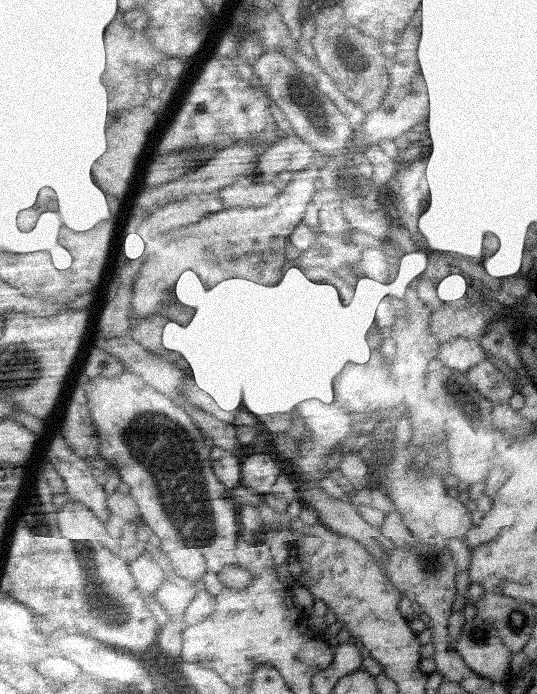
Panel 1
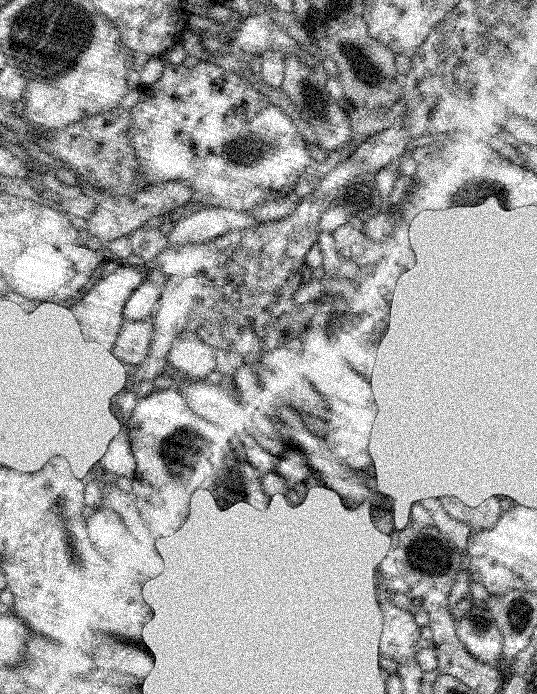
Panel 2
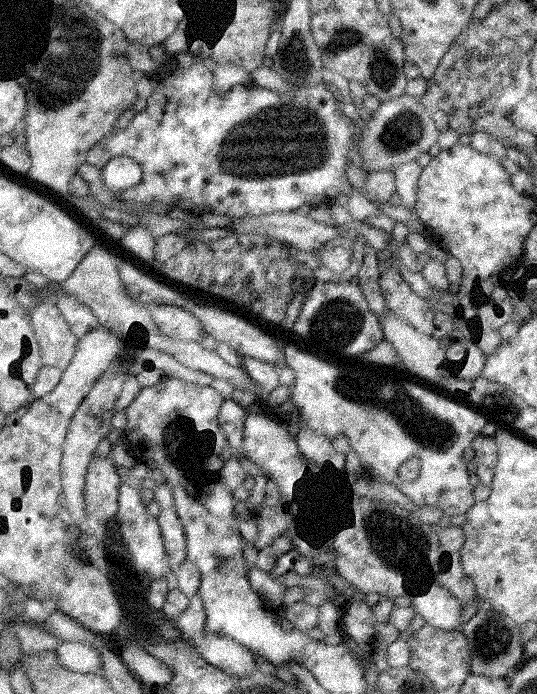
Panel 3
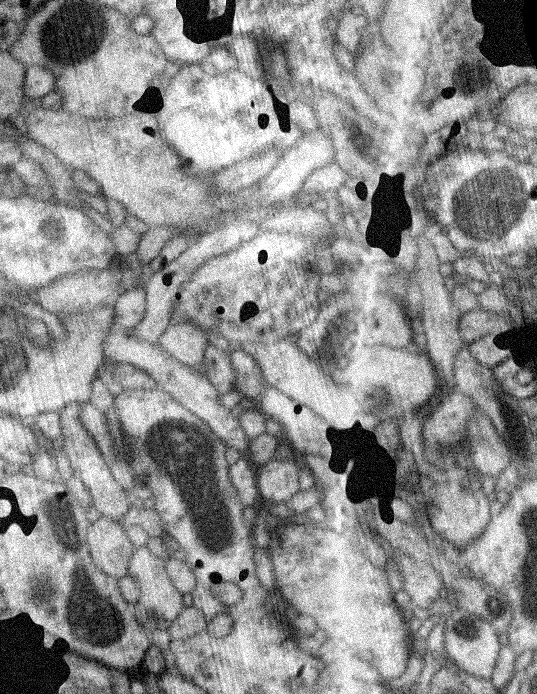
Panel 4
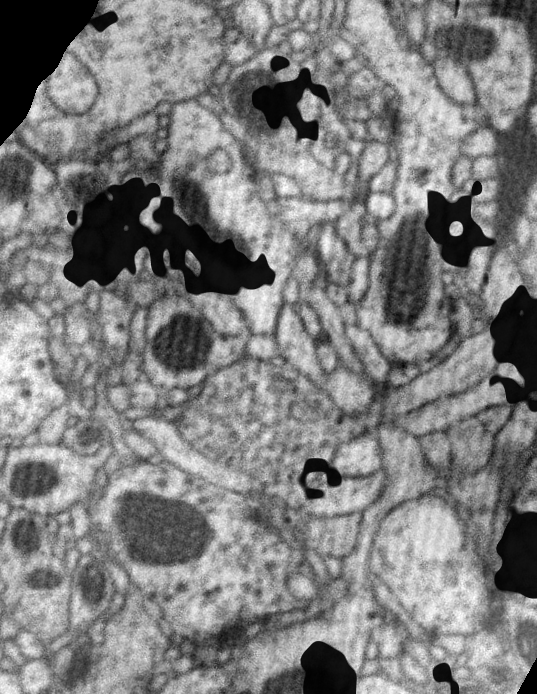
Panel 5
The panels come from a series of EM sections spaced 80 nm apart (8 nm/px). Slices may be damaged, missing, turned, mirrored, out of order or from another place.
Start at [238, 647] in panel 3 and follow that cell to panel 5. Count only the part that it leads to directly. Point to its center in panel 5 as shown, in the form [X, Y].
[453, 79]

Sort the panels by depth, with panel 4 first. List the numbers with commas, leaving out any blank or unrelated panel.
4, 1, 2, 5, 3

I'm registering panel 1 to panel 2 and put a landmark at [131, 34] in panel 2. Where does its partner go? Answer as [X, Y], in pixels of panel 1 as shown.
[149, 33]

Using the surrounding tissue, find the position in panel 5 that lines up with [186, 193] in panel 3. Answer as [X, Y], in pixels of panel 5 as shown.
[253, 531]

